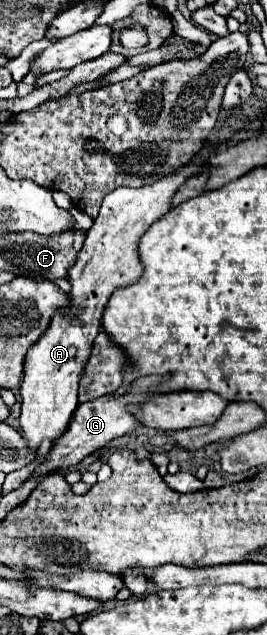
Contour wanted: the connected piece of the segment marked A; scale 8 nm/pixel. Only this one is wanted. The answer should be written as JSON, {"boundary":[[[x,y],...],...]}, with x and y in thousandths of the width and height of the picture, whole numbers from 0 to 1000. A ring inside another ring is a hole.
{"boundary":[[[749,241],[749,254],[689,260],[584,288],[524,298],[449,294],[390,310],[375,339],[352,345],[352,354],[322,367],[307,395],[292,398],[277,417],[255,424],[255,443],[270,449],[255,461],[262,487],[202,493],[187,518],[172,518],[172,524],[157,524],[157,531],[112,546],[112,556],[97,556],[90,597],[75,609],[75,672],[90,691],[120,707],[142,707],[165,691],[217,691],[247,679],[270,650],[292,641],[292,600],[307,594],[322,569],[337,565],[352,531],[375,524],[382,490],[434,455],[494,449],[524,439],[532,414],[517,405],[517,376],[577,348],[592,348],[629,332],[659,298],[749,269],[757,250],[772,247]]]}

